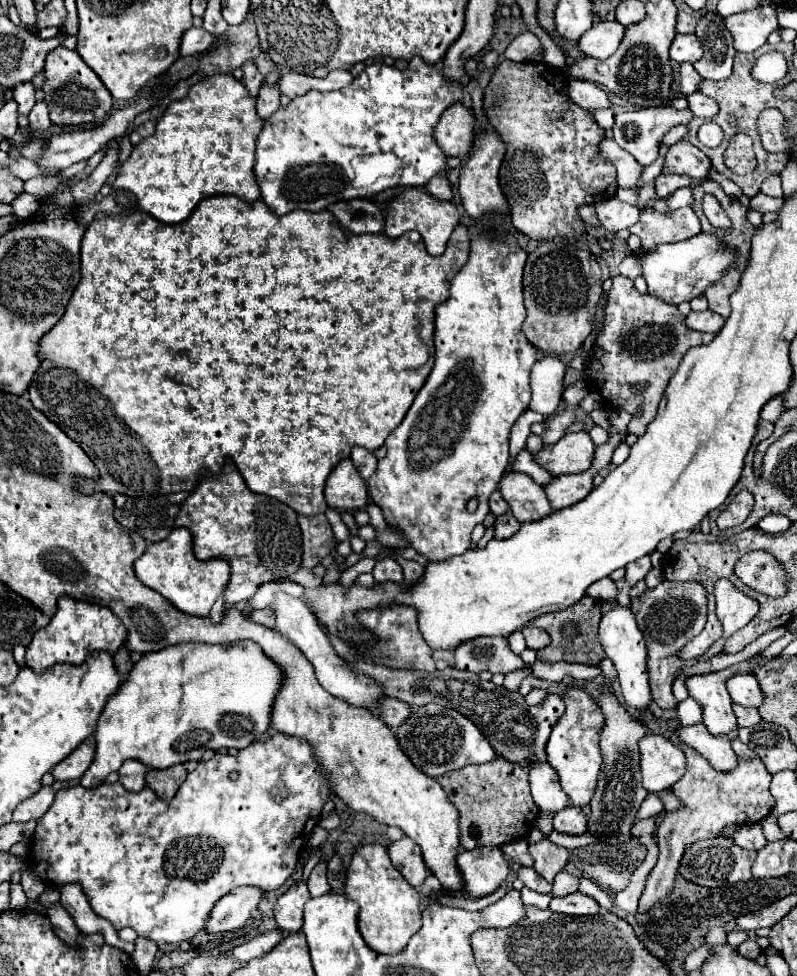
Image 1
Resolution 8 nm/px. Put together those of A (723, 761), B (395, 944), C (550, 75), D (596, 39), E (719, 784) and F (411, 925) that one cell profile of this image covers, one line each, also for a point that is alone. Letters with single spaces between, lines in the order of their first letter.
A
B F
C
D
E

